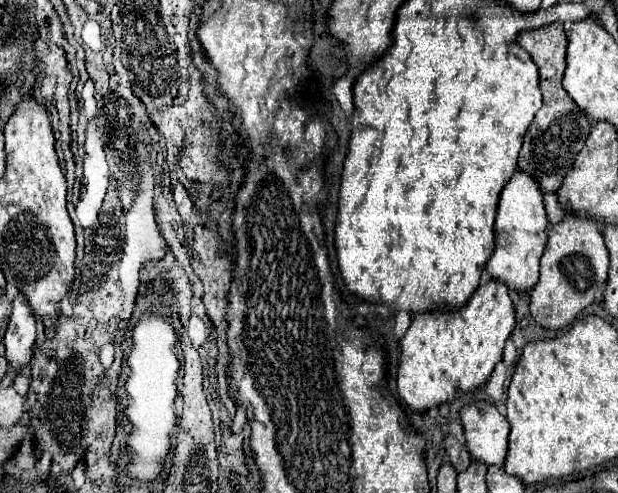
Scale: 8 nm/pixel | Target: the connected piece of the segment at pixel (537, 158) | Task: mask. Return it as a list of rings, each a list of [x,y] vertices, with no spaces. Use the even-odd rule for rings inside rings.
[[[563,23],[545,25],[539,29],[521,31],[517,37],[517,43],[525,47],[525,51],[533,57],[533,61],[539,67],[539,81],[543,91],[543,107],[537,111],[533,123],[527,129],[527,135],[523,139],[523,147],[519,153],[519,169],[527,171],[537,179],[541,189],[545,193],[557,191],[563,183],[563,177],[573,167],[573,161],[577,153],[583,149],[585,139],[591,131],[591,119],[587,113],[567,95],[563,89],[563,71],[565,71],[565,47],[567,37]]]

